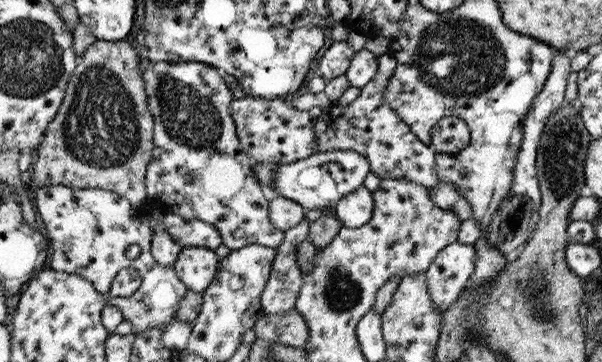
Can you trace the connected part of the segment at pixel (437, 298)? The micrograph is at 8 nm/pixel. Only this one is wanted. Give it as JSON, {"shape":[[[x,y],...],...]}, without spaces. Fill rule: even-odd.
{"shape":[[[459,242],[444,247],[431,262],[425,271],[426,282],[441,315],[465,291],[475,267],[474,247]]]}

